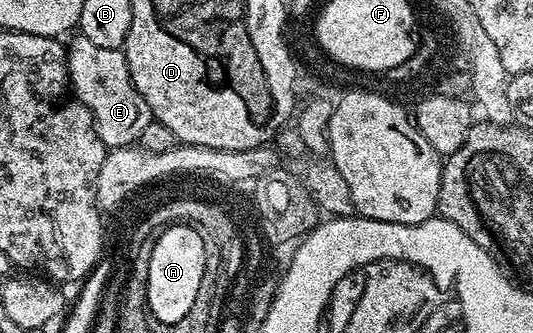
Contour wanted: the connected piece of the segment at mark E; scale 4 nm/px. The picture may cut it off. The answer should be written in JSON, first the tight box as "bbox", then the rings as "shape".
{"bbox":[67,35,153,150],"shape":[[[80,35],[74,37],[74,41],[67,45],[69,82],[77,100],[91,111],[93,125],[97,128],[97,140],[104,143],[106,150],[140,142],[143,127],[153,120],[153,112],[131,79],[124,52],[121,49],[95,47],[91,39]]]}

